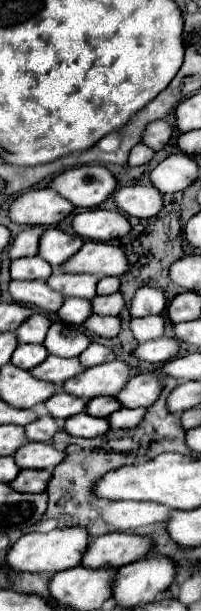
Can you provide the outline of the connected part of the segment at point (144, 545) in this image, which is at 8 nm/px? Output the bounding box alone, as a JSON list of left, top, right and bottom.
[81,533,153,569]

